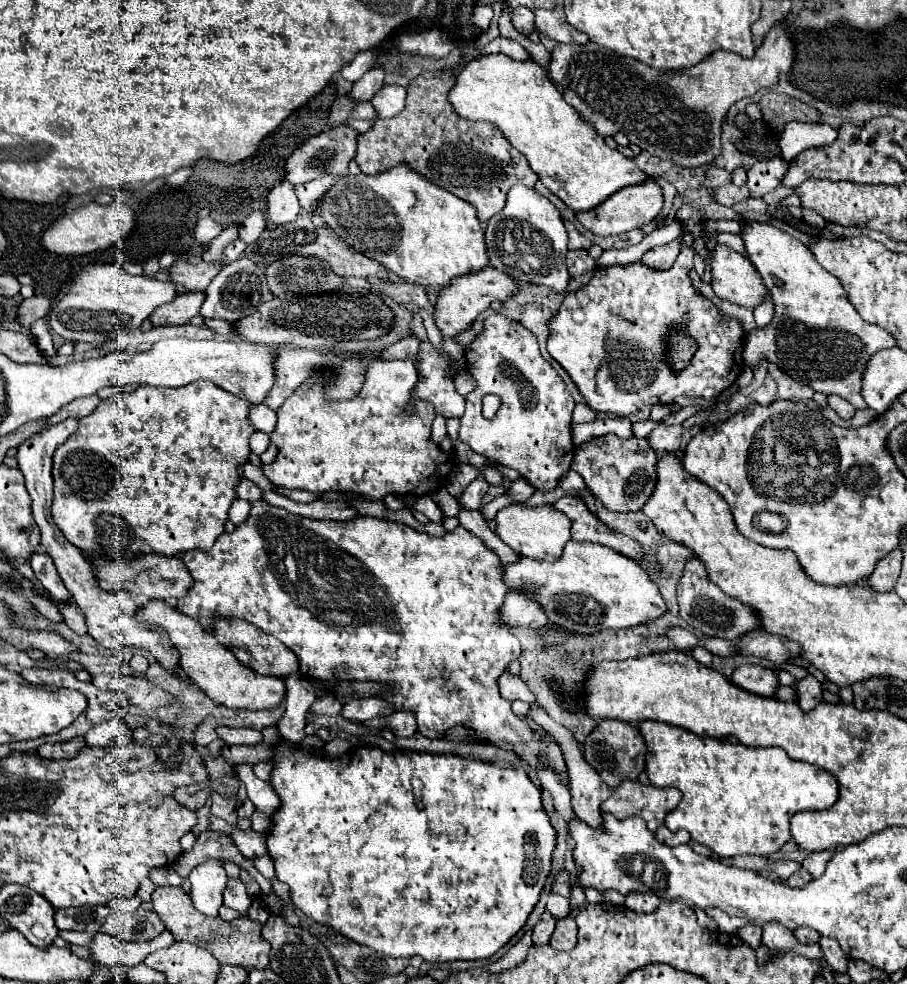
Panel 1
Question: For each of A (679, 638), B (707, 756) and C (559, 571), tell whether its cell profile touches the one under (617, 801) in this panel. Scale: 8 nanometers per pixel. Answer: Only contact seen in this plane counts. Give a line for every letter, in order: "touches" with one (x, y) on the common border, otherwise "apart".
A: apart
B: touches (679, 800)
C: apart

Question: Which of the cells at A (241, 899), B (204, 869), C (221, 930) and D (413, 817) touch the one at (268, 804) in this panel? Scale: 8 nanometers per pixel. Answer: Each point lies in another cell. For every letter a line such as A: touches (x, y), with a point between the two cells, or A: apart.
A: apart
B: apart
C: apart
D: touches (276, 794)

